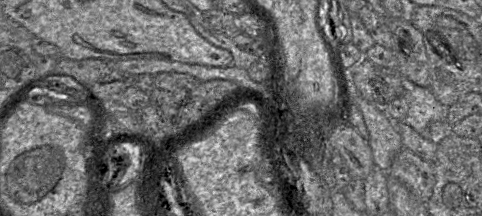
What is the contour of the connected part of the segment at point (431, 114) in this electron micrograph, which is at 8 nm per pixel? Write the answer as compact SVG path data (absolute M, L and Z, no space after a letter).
M403 77L403 98L407 105L405 123L428 138L428 127L432 122L446 121L446 108L428 87L418 86Z

